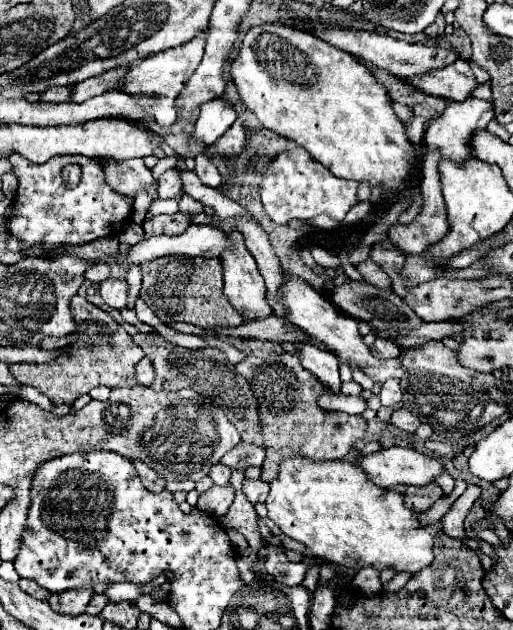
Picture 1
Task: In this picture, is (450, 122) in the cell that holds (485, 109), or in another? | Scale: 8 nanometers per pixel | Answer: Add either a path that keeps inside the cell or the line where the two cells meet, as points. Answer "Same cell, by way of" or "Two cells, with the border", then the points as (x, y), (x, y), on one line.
Same cell, by way of (468, 116)

